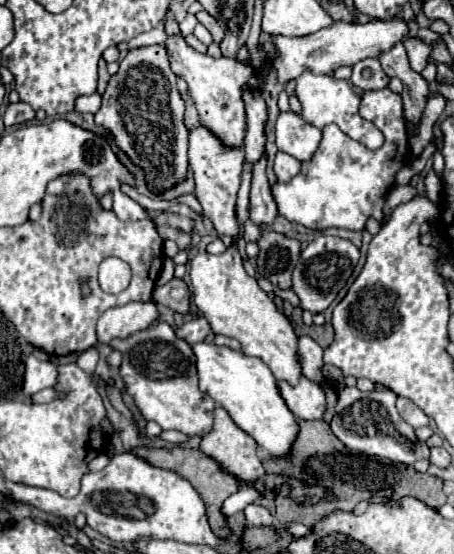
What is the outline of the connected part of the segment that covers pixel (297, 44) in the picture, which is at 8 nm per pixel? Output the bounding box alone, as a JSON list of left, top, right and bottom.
[265,16,409,84]

